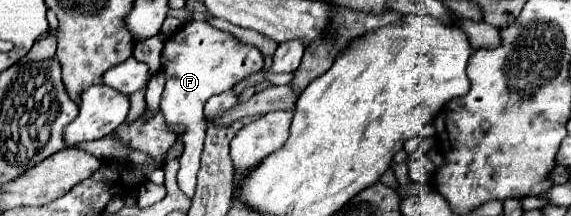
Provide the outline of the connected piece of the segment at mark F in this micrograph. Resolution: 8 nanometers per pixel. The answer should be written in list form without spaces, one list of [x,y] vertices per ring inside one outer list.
[[[188,21],[182,25],[174,35],[170,35],[162,49],[162,69],[166,75],[166,87],[160,101],[160,111],[164,113],[166,123],[182,125],[186,131],[182,135],[184,153],[180,157],[180,171],[178,171],[178,187],[192,197],[196,187],[196,175],[200,169],[200,153],[204,147],[206,137],[206,119],[202,115],[204,103],[222,91],[232,89],[240,79],[260,71],[264,67],[262,51],[252,45],[244,43],[228,31],[220,31],[206,21]]]

